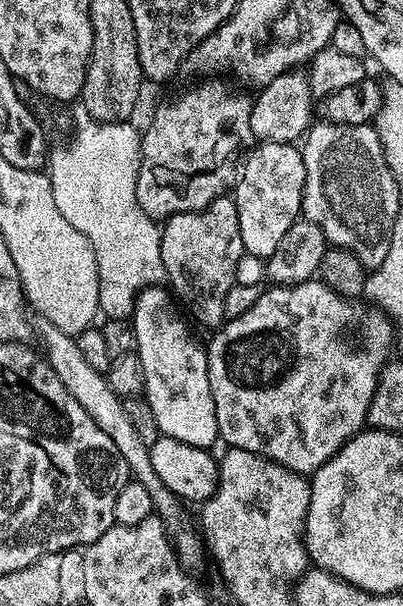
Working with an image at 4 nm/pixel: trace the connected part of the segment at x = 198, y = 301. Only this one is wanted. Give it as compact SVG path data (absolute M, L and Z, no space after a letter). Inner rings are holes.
M231 195L219 196L197 212L174 214L160 228L162 266L175 299L193 321L216 330L225 323L223 303L236 283L238 258L244 255L242 230L238 230L238 206Z

